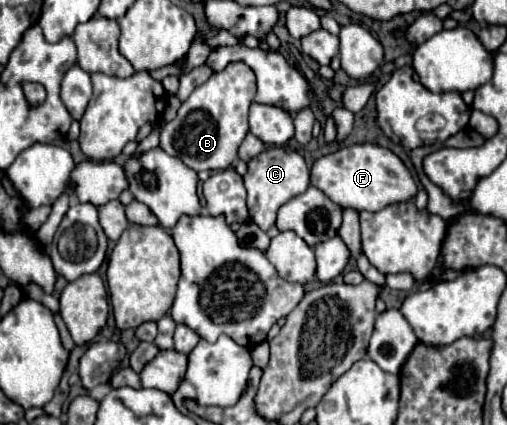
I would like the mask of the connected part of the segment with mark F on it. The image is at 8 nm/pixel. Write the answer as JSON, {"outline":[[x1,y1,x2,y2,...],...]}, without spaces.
{"outline":[[371,143,343,147,335,153,319,157,311,167,311,185,321,189,343,209,351,207,355,211,377,211,393,201,409,201,417,193,417,185,401,159,389,149]]}

